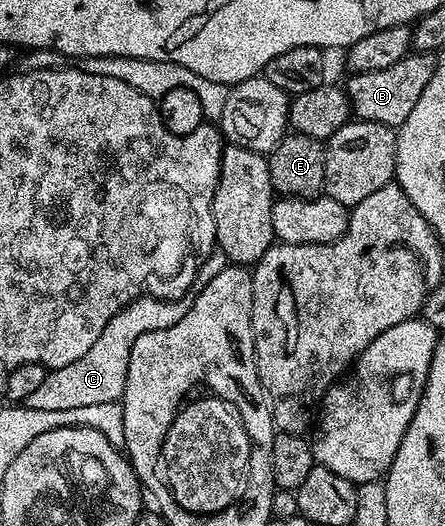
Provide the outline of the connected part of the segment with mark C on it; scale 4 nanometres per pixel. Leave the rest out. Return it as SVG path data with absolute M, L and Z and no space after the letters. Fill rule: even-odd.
M145 295L138 297L132 303L124 306L119 313L112 315L112 319L108 319L108 323L104 326L104 331L100 331L96 343L92 343L92 347L88 347L88 351L84 355L80 355L80 359L76 359L76 363L68 363L68 367L49 370L44 383L40 383L40 388L32 391L32 395L28 395L24 404L36 411L56 411L59 415L66 415L73 409L94 409L97 405L110 405L113 401L114 404L121 402L124 383L128 379L128 358L132 356L132 346L136 344L136 339L140 339L140 335L148 335L148 331L164 331L164 327L172 327L172 323L180 323L180 319L184 319L184 315L188 315L191 304L189 296L173 299Z

